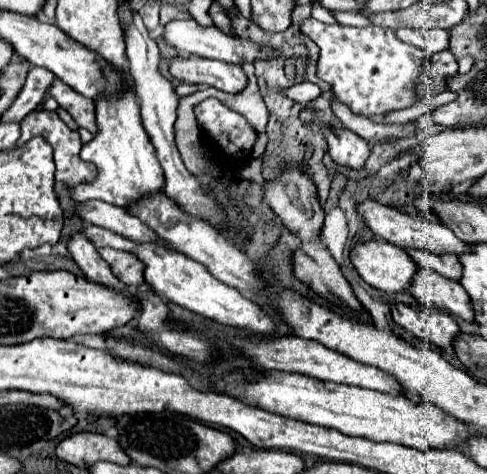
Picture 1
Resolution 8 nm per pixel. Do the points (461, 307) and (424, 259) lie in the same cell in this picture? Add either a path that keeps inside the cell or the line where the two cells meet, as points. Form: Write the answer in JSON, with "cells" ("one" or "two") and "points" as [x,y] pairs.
{"cells":"two","points":[[418,266],[433,269],[433,271],[459,282]]}

